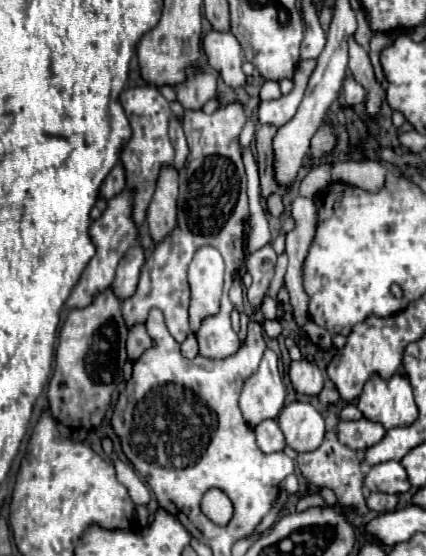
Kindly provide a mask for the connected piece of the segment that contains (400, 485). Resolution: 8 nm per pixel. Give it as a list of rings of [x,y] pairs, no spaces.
[[[396,460],[372,466],[370,472],[364,476],[364,486],[370,492],[378,490],[378,492],[386,492],[386,494],[400,494],[400,492],[410,490],[406,470]]]

